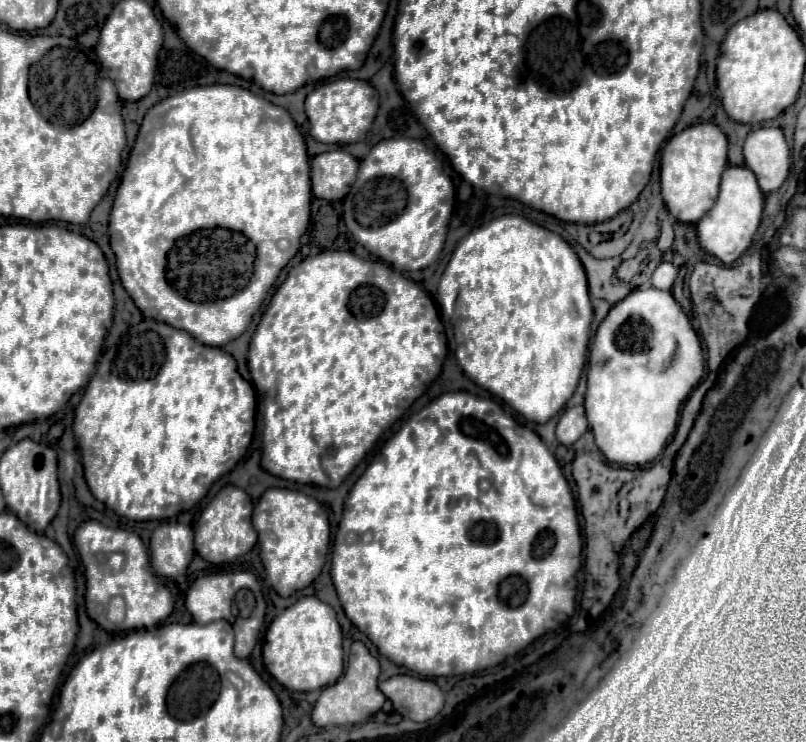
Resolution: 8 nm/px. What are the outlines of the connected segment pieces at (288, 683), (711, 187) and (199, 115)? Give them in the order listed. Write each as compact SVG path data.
M305 596L295 602L269 624L263 662L279 684L295 692L311 692L335 684L343 674L343 636L335 610L317 596Z
M701 122L675 134L661 154L661 194L665 206L679 222L695 224L711 206L719 194L719 180L727 166L727 136L719 126Z
M211 84L211 86L197 86L191 90L185 90L181 94L173 94L167 96L165 100L161 100L159 104L155 104L143 118L139 136L135 140L133 150L129 152L129 160L127 160L127 168L123 172L113 208L111 208L111 216L109 216L109 234L111 234L111 248L117 256L117 270L119 270L119 278L123 288L127 290L127 294L133 298L135 306L143 312L145 318L153 318L157 322L165 322L173 328L185 330L189 332L197 342L205 344L205 346L225 346L227 342L239 338L253 314L261 308L261 302L265 298L265 294L269 292L269 288L273 286L273 282L277 280L279 272L285 268L285 264L295 256L295 252L299 250L301 237L308 229L310 222L310 212L312 203L312 189L310 180L310 159L307 153L303 136L299 134L293 118L289 116L289 112L281 106L275 106L271 102L267 102L261 96L251 94L249 90L229 85L229 84Z

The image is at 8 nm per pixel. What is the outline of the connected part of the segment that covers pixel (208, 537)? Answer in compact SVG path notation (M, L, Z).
M225 486L209 502L209 506L203 510L201 518L195 524L195 550L197 550L197 554L211 564L235 562L239 556L247 554L257 542L257 534L251 524L251 512L253 512L253 502L249 500L247 492L237 486Z

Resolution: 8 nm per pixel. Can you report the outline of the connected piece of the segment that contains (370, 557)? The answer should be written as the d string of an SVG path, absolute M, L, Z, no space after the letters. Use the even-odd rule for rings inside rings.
M447 392L429 406L425 406L421 412L413 414L401 426L401 430L385 442L381 452L373 458L369 468L351 488L345 500L341 526L338 526L334 538L331 578L347 618L363 634L369 636L369 640L379 648L379 654L399 666L409 668L419 676L455 676L475 674L479 670L497 666L505 658L515 656L523 646L529 646L539 636L561 626L575 610L575 574L579 568L581 532L577 522L575 500L555 456L533 430L517 424L515 418L509 416L497 402L481 400L469 392Z

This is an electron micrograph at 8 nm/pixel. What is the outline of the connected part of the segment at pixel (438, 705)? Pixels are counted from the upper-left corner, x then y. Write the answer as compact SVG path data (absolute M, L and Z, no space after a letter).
M399 674L381 682L379 690L393 702L395 712L413 722L435 718L445 702L441 688L433 680L407 674Z

